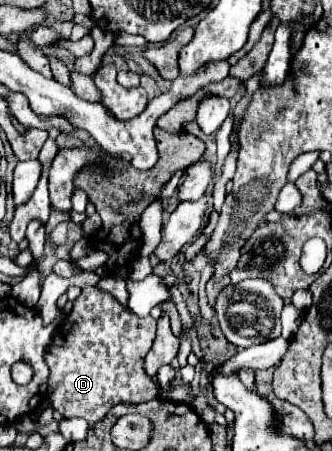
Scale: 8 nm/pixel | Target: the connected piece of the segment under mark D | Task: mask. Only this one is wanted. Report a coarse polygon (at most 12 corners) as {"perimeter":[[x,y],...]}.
{"perimeter":[[84,287],[46,351],[52,407],[146,403],[157,321]]}

